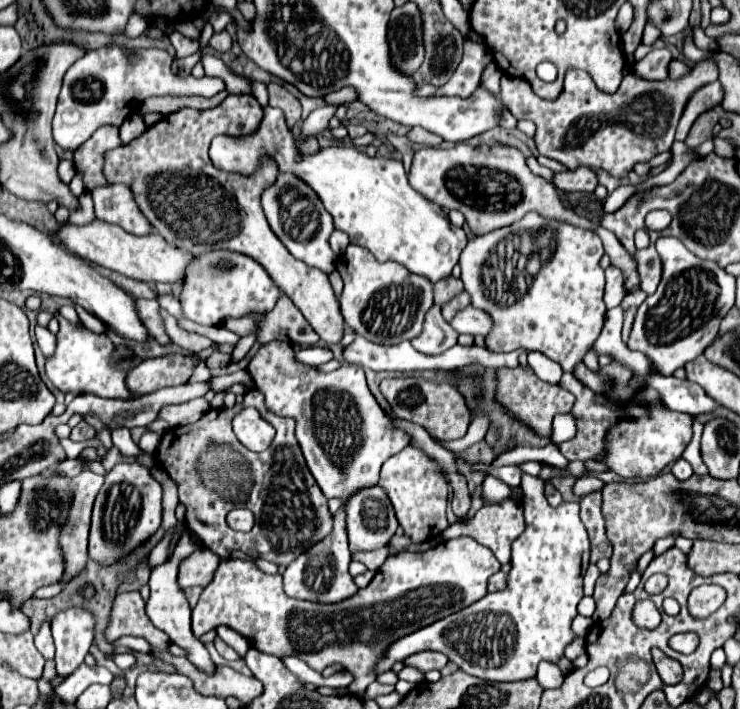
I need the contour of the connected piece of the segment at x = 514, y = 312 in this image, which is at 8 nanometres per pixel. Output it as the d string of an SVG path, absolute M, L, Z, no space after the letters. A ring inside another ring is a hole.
M535 212L526 214L522 220L508 227L473 237L463 249L459 265L461 265L461 281L465 285L465 291L471 295L471 305L485 311L493 319L493 329L485 337L485 347L493 353L509 353L515 349L525 349L527 353L539 351L549 359L557 361L563 367L563 371L571 373L573 365L581 363L585 353L593 347L605 323L607 313L607 307L603 303L605 275L603 269L599 267L603 253L605 253L603 243L597 233L581 231L571 223L551 221ZM546 227L554 231L557 249L533 279L529 293L521 301L517 301L517 305L509 305L509 309L493 305L493 301L484 294L481 273L493 247L509 233L525 230L537 232Z

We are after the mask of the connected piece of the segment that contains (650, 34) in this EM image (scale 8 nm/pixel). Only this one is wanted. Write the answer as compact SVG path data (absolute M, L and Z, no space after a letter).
M647 21L645 31L643 31L643 43L645 43L645 45L653 45L659 37L661 37L661 31L659 31L651 21Z

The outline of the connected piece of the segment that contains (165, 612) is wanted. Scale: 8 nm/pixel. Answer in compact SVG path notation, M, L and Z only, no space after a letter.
M187 529L183 531L173 555L169 557L169 561L165 561L163 565L155 567L151 571L151 577L149 577L149 587L151 587L151 597L147 601L147 615L149 619L153 621L155 627L159 627L161 631L165 631L169 635L170 641L173 641L175 645L179 645L181 649L185 649L187 653L187 659L197 667L197 669L203 669L207 673L213 673L215 665L211 663L209 659L209 653L207 649L203 647L203 643L193 635L191 630L191 609L187 605L187 599L185 599L185 593L181 589L177 589L177 565L179 561L185 557L185 555L191 555L197 547L201 547L201 541L197 541L197 537L193 537Z

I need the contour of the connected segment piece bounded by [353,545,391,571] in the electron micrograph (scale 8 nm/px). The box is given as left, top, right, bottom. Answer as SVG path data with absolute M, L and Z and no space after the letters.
M385 545L385 547L381 547L381 549L369 551L369 553L357 553L357 557L353 557L353 559L365 563L367 569L371 569L371 571L377 571L379 565L391 555L391 549L389 549L389 547L391 547L391 545Z

